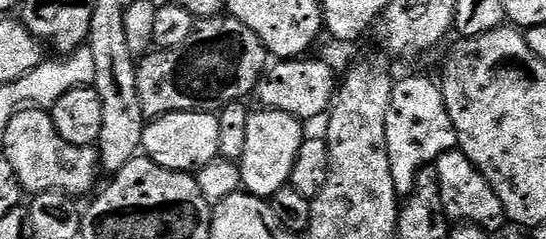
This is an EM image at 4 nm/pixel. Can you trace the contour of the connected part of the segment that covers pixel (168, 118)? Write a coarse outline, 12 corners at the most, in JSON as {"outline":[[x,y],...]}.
{"outline":[[207,111],[144,124],[144,154],[163,169],[196,172],[220,156]]}

